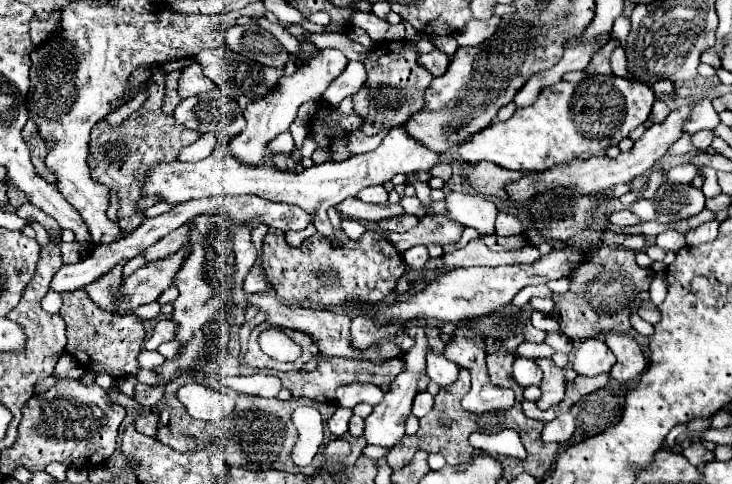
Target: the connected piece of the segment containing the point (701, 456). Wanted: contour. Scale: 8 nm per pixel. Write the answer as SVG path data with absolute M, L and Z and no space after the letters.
M692 442L688 448L682 450L682 454L694 464L694 466L700 466L700 464L706 464L706 462L712 462L714 460L714 454L708 452L702 442Z

